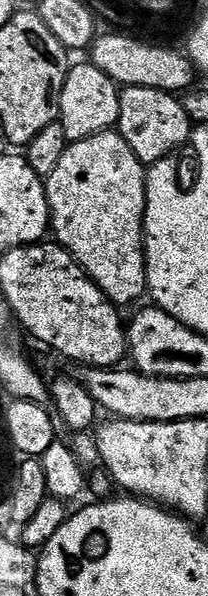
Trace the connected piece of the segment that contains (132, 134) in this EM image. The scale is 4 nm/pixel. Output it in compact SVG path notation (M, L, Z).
M125 87L121 90L120 115L116 129L147 167L167 160L174 155L170 153L176 152L192 137L192 122L186 114L185 104L175 94L148 87Z

